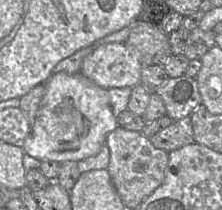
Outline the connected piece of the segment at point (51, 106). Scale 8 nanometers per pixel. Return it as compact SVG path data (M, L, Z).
M80 72L70 75L54 73L46 82L36 119L29 135L21 143L24 152L39 161L80 161L96 155L107 135L118 126L107 89L96 85Z

